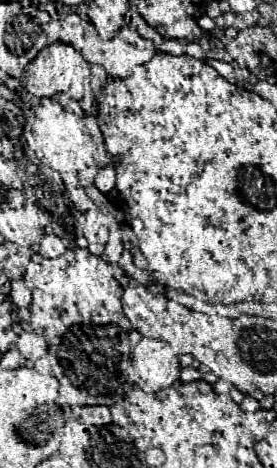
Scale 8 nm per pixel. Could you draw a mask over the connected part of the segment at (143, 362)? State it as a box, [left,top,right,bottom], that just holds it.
[129,337,181,393]

